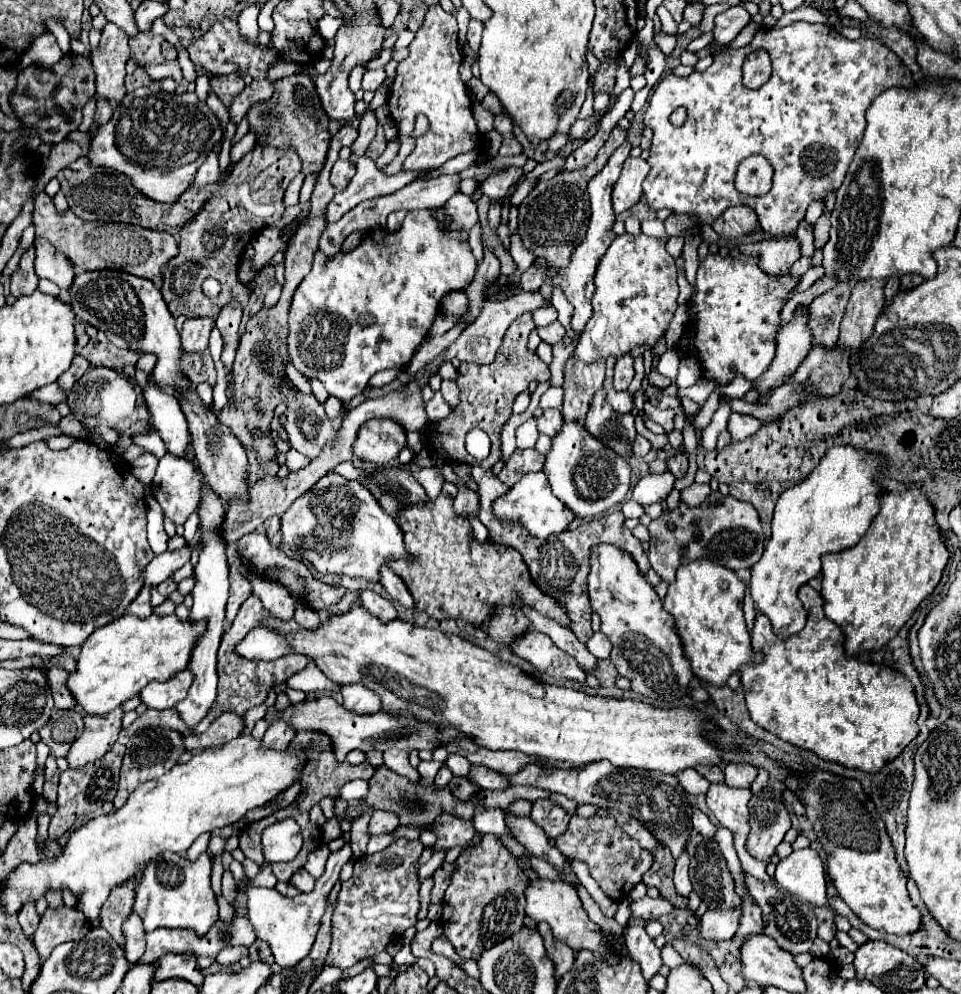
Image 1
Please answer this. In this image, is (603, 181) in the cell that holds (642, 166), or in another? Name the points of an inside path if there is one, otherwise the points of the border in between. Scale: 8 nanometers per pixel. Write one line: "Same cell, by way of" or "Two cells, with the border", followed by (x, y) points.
Two cells, with the border (615, 215), (612, 206), (611, 195), (614, 186), (616, 185), (618, 178), (620, 177), (623, 163), (626, 161), (626, 158), (629, 157)

